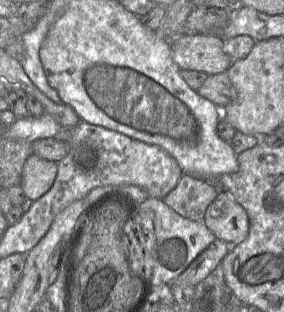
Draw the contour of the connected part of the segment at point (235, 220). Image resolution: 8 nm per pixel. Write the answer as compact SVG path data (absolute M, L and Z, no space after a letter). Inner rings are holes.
M219 191L203 218L205 226L230 245L241 243L249 232L249 219L244 208L227 192Z

